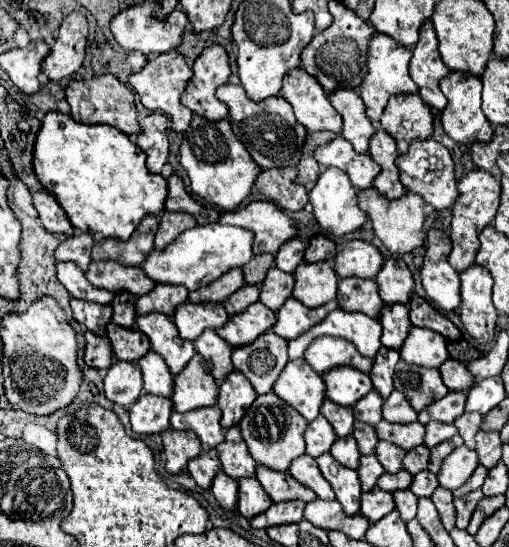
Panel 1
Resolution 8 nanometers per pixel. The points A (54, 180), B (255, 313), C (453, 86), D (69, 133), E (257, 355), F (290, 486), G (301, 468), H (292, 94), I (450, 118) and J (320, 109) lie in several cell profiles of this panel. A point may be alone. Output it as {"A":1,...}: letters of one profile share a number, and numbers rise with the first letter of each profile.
{"A":1,"B":2,"C":3,"D":1,"E":4,"F":5,"G":6,"H":7,"I":3,"J":7}

